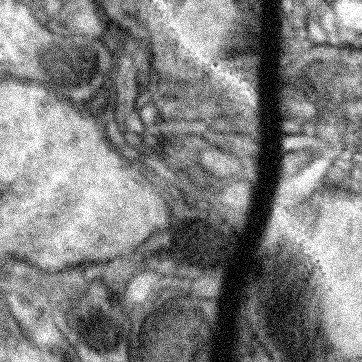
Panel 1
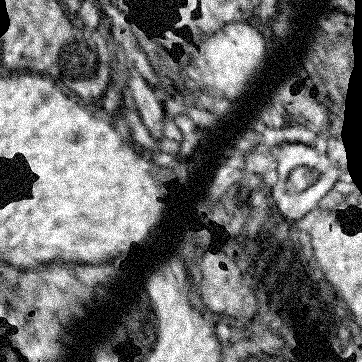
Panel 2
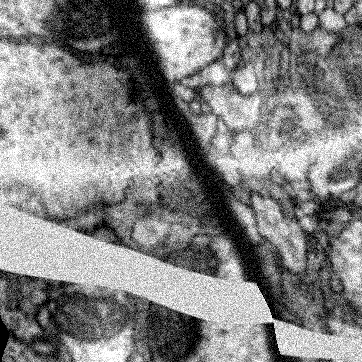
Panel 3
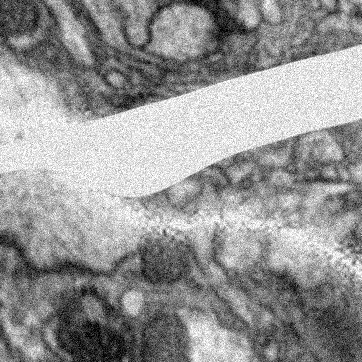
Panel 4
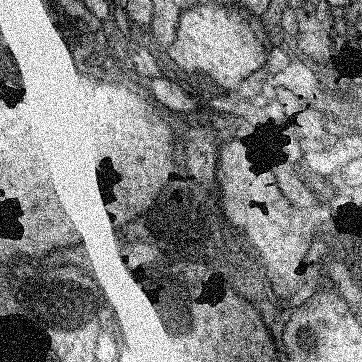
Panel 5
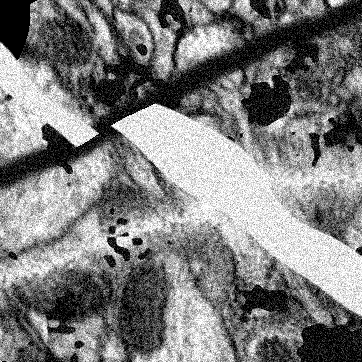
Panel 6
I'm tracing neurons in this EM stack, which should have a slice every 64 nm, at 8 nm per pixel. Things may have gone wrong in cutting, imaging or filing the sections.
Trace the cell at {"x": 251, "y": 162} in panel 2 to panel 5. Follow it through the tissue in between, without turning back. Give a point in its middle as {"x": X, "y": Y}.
{"x": 360, "y": 172}

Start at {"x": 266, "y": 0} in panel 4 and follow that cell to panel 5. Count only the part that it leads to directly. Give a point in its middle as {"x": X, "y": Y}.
{"x": 289, "y": 18}

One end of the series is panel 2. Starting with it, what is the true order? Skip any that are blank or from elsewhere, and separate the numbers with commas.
2, 1, 4, 3, 6, 5

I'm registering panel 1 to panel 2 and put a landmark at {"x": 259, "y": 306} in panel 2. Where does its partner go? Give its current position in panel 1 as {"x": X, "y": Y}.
{"x": 259, "y": 328}

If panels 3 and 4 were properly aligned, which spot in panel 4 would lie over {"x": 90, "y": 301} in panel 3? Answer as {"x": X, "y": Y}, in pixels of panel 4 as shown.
{"x": 92, "y": 324}

